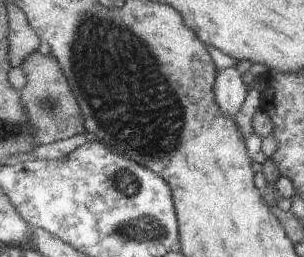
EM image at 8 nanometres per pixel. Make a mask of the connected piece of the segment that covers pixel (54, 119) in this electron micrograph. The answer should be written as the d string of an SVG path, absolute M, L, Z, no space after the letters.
M38 51L25 60L23 70L29 78L29 84L20 93L25 108L33 120L33 126L38 130L37 144L43 146L81 134L86 127L83 126L83 111L72 93L68 75L65 74L59 60L54 55L49 56Z

